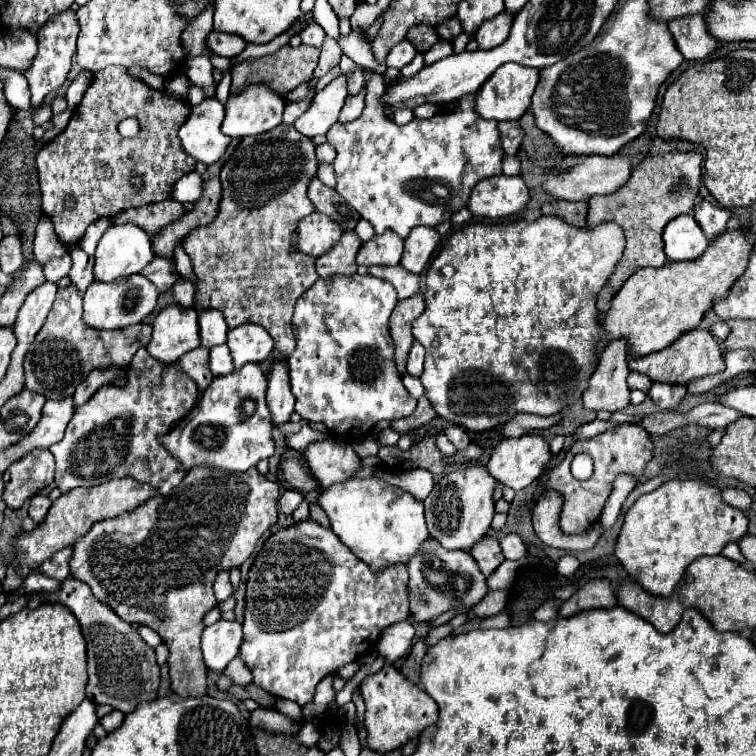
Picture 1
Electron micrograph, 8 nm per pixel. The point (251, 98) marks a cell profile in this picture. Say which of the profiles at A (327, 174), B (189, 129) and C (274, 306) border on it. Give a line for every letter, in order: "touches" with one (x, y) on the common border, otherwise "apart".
A: apart
B: touches (221, 124)
C: touches (263, 132)

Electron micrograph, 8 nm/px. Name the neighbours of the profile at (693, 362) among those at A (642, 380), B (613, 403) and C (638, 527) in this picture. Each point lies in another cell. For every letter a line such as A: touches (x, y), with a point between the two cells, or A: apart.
A: touches (643, 373)
B: touches (627, 363)
C: apart

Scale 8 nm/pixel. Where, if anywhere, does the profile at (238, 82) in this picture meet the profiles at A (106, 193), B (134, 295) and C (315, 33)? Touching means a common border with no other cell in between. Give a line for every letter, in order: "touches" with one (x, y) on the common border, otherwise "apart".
A: apart
B: apart
C: touches (311, 44)

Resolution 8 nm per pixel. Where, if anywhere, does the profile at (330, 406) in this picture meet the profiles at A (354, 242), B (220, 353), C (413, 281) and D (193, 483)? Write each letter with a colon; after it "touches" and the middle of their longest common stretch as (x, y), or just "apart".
A: touches (337, 273)
B: apart
C: touches (386, 282)
D: apart

